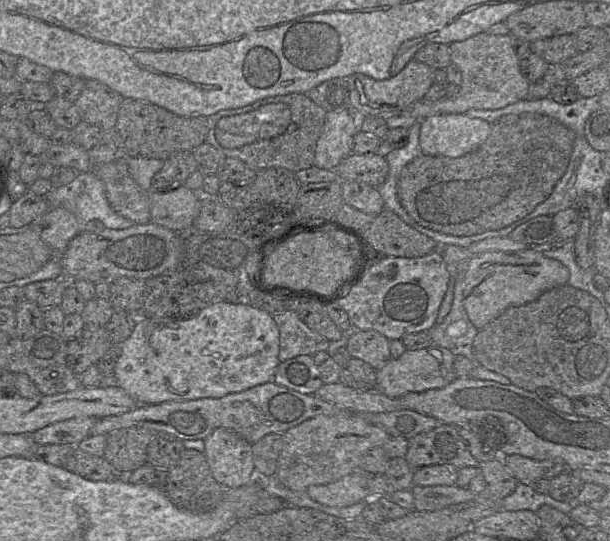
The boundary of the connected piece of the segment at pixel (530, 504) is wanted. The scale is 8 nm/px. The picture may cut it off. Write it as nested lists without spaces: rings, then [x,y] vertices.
[[[518,483],[515,490],[499,502],[499,508],[506,511],[530,510],[537,512],[544,505],[551,506],[564,514],[570,514],[574,504],[559,502],[549,494],[539,494],[530,485]]]

